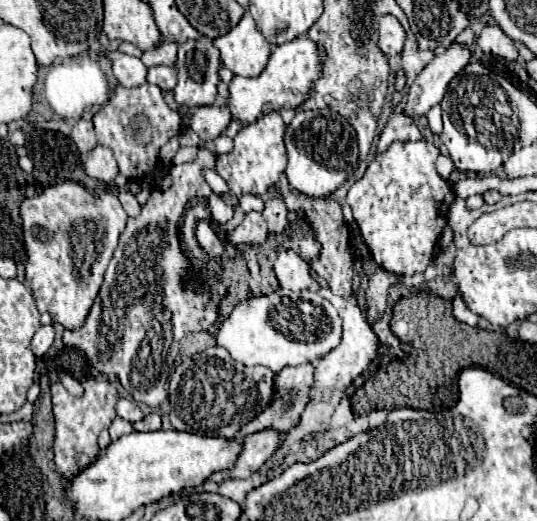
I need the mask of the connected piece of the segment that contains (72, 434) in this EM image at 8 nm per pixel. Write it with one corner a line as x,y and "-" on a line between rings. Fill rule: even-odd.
86,379
82,381
86,393
84,397
74,397
70,395
60,382
50,385
52,413
56,421
54,429
54,461
56,461
56,471
64,479
72,479
76,471
84,471
92,459
100,453
98,447
98,433
106,427
110,427
112,419
116,419
116,403
120,399
118,391
108,383
108,381
96,381
96,379

